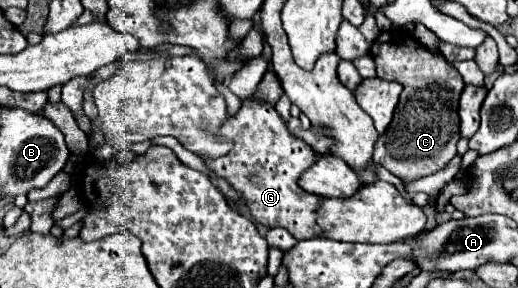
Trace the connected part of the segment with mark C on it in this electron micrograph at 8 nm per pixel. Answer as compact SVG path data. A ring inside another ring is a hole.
M405 30L381 32L373 42L371 58L375 60L379 78L395 80L403 86L391 126L375 142L375 162L403 182L413 182L443 170L457 154L457 102L465 86L461 74L445 58L433 56Z

